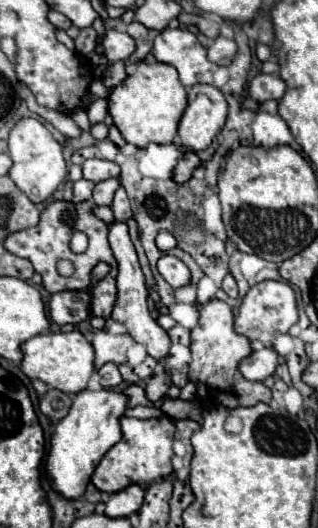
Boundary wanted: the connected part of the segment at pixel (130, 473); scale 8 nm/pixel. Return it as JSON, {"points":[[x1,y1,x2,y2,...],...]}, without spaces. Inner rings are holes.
{"points":[[161,416,151,420,137,420,137,418,121,418,123,438,115,444,95,468,91,482,107,494,119,492,131,484,147,486,163,476,173,472,171,458,173,458,173,440,175,440,175,424,173,418]]}

